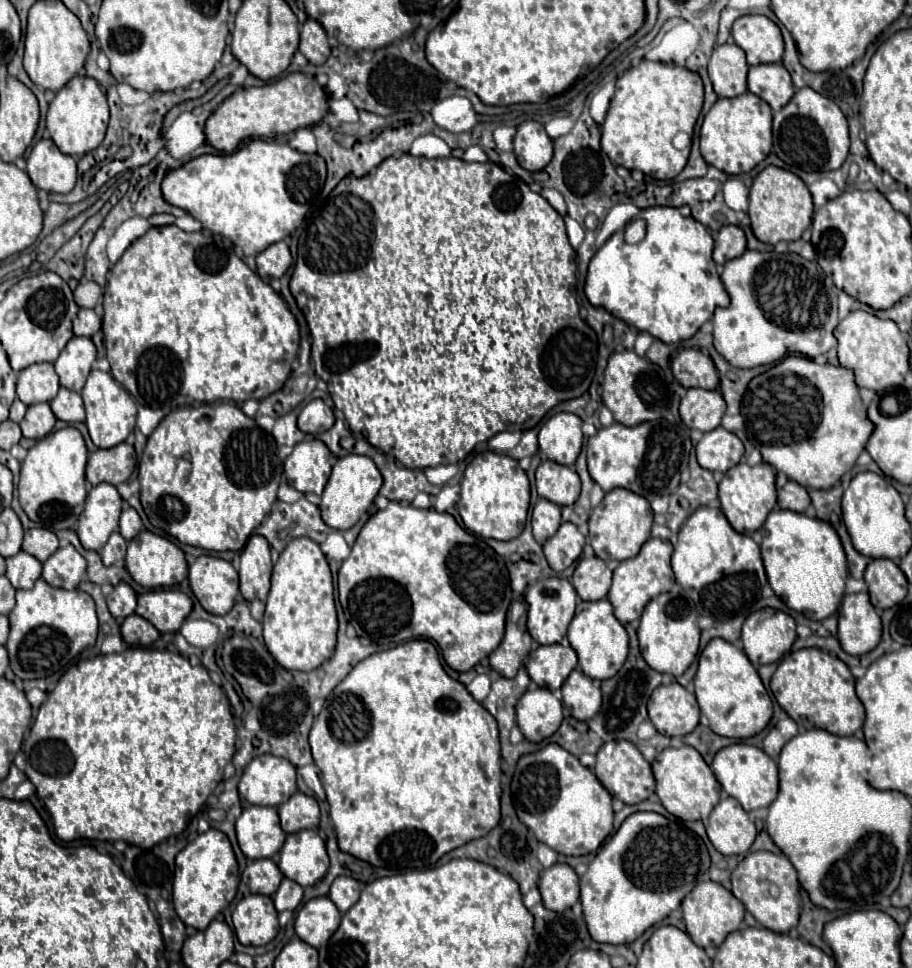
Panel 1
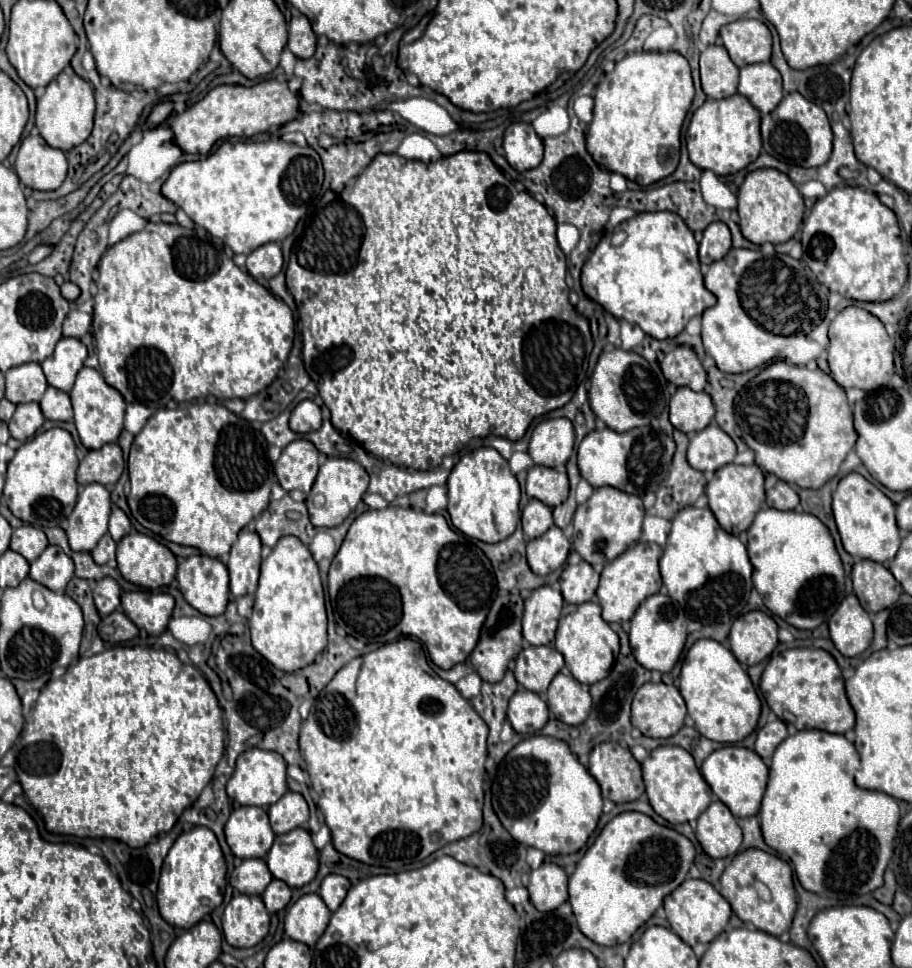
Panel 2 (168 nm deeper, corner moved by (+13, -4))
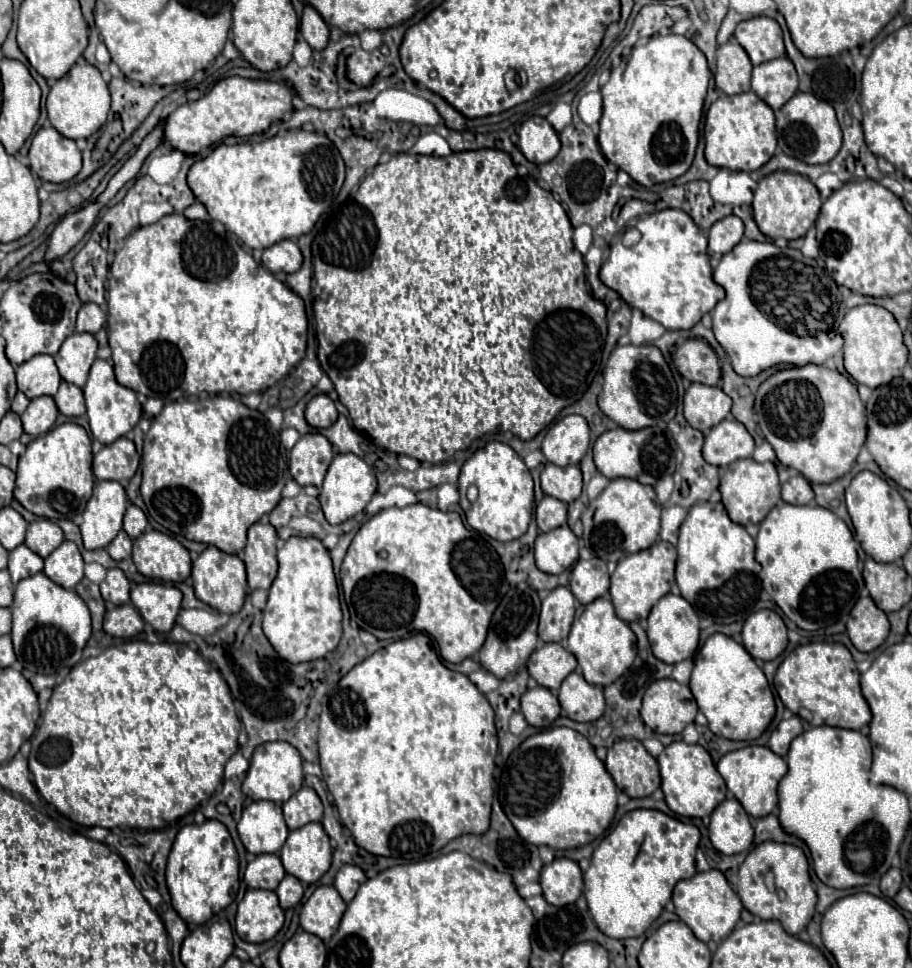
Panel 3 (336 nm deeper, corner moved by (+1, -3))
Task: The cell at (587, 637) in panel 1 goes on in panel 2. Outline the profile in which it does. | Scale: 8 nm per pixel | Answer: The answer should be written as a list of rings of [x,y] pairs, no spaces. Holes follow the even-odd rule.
[[[584,602],[578,606],[576,612],[560,618],[556,630],[554,645],[556,650],[564,656],[570,674],[582,684],[596,684],[610,674],[614,664],[614,656],[618,654],[620,640],[618,634],[602,620],[600,606],[596,602]]]

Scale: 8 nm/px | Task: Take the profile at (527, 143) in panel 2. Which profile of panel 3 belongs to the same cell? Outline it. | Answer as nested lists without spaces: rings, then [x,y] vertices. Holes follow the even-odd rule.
[[[530,117],[520,127],[518,147],[530,163],[542,165],[558,155],[560,139],[544,117]]]

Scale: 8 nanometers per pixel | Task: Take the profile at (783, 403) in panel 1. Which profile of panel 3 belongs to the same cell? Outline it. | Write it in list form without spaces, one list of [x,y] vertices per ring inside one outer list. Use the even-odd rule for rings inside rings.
[[[820,365],[790,367],[768,377],[756,393],[754,413],[764,439],[776,451],[778,461],[800,471],[810,483],[832,483],[846,475],[866,441],[866,411],[858,397],[856,385],[850,383],[842,373]]]

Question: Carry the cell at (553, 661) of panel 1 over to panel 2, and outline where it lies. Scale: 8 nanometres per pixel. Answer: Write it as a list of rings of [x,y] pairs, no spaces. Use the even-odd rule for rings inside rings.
[[[526,646],[518,658],[514,676],[518,684],[536,694],[544,694],[552,678],[564,668],[564,656],[552,646]]]

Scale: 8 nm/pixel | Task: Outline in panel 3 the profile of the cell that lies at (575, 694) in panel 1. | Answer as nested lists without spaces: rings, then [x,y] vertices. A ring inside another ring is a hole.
[[[572,671],[558,691],[560,715],[572,721],[592,723],[604,713],[604,695],[602,689],[590,685],[580,673]]]

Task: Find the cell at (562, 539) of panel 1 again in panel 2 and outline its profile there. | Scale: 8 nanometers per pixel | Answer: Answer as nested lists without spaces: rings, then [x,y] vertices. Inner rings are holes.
[[[552,526],[546,534],[526,544],[528,566],[538,576],[546,576],[558,570],[566,562],[568,552],[570,552],[570,542],[558,526]]]

